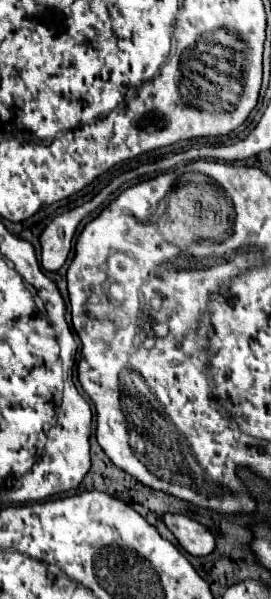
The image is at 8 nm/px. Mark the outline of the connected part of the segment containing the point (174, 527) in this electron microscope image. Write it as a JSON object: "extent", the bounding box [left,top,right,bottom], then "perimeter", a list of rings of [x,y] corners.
{"extent":[164,514,216,556],"perimeter":[[[166,514],[164,522],[188,554],[208,556],[210,552],[214,552],[216,542],[214,542],[212,532],[206,526],[198,524],[196,520],[190,520],[180,514]]]}

